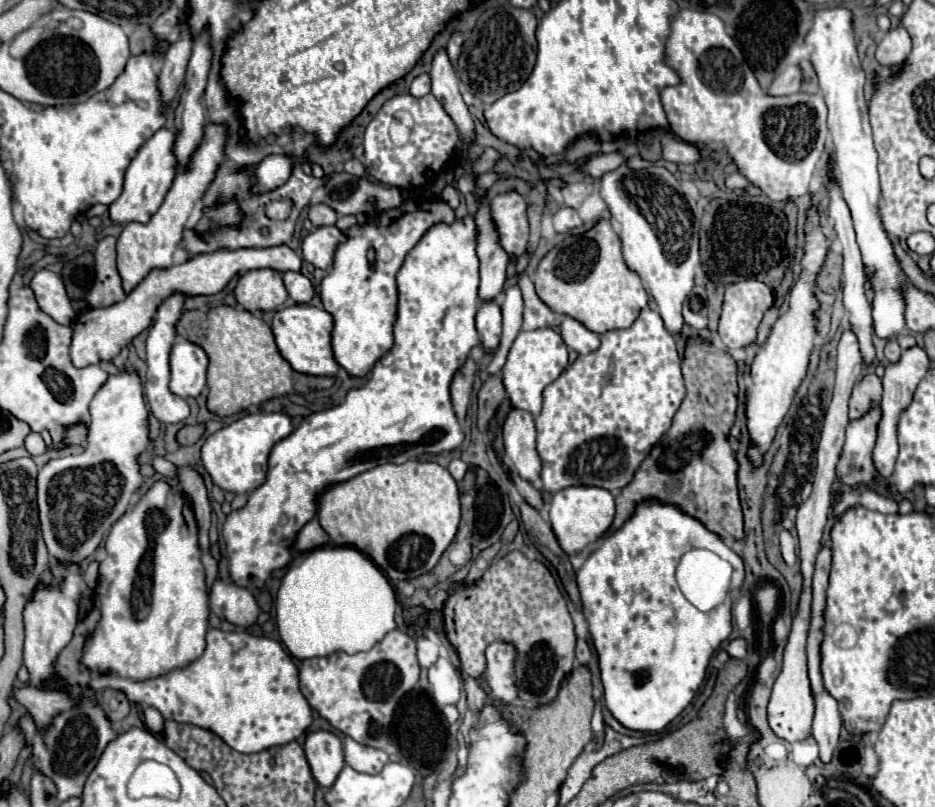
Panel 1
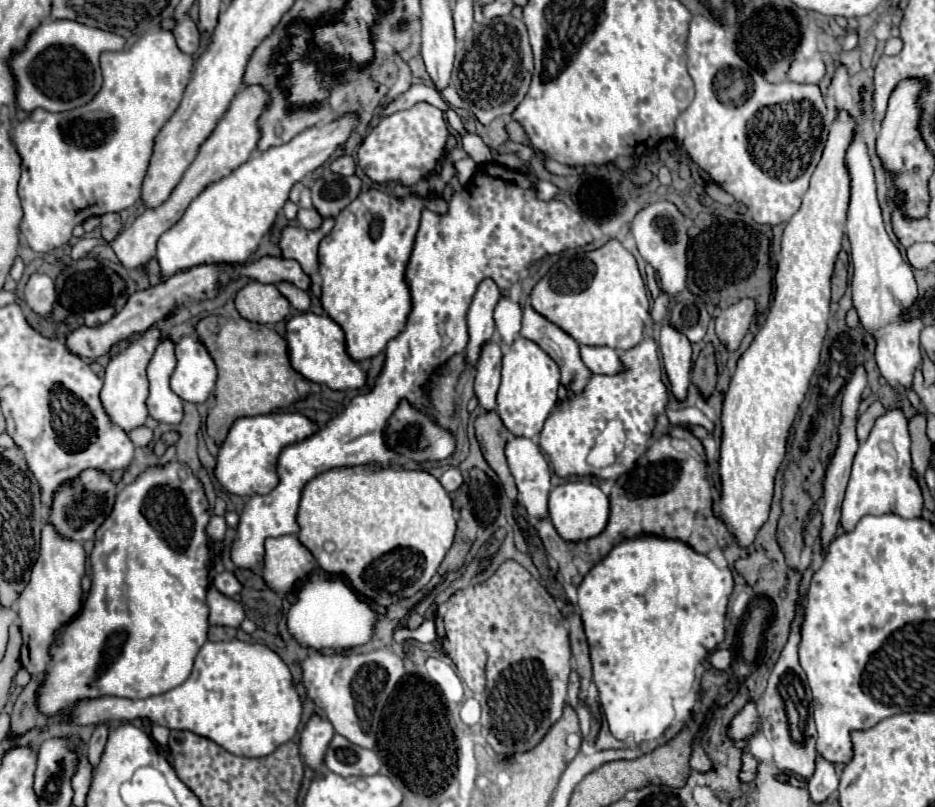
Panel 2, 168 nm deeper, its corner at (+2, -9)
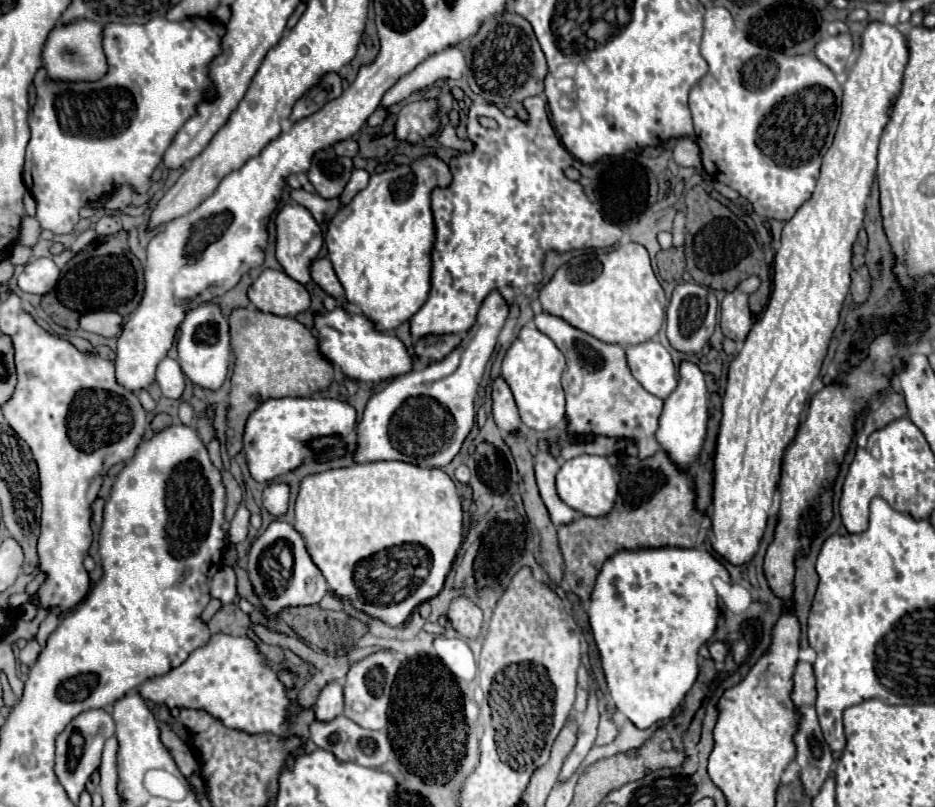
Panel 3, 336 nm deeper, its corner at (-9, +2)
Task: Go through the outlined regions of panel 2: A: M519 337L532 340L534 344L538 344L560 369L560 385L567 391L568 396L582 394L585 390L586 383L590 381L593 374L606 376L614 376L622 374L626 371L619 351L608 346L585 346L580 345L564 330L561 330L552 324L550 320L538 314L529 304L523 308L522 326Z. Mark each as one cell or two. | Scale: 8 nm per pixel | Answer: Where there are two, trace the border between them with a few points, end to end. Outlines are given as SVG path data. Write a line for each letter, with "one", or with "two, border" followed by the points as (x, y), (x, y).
A: two, border (580, 345), (578, 352), (581, 360), (593, 373)

